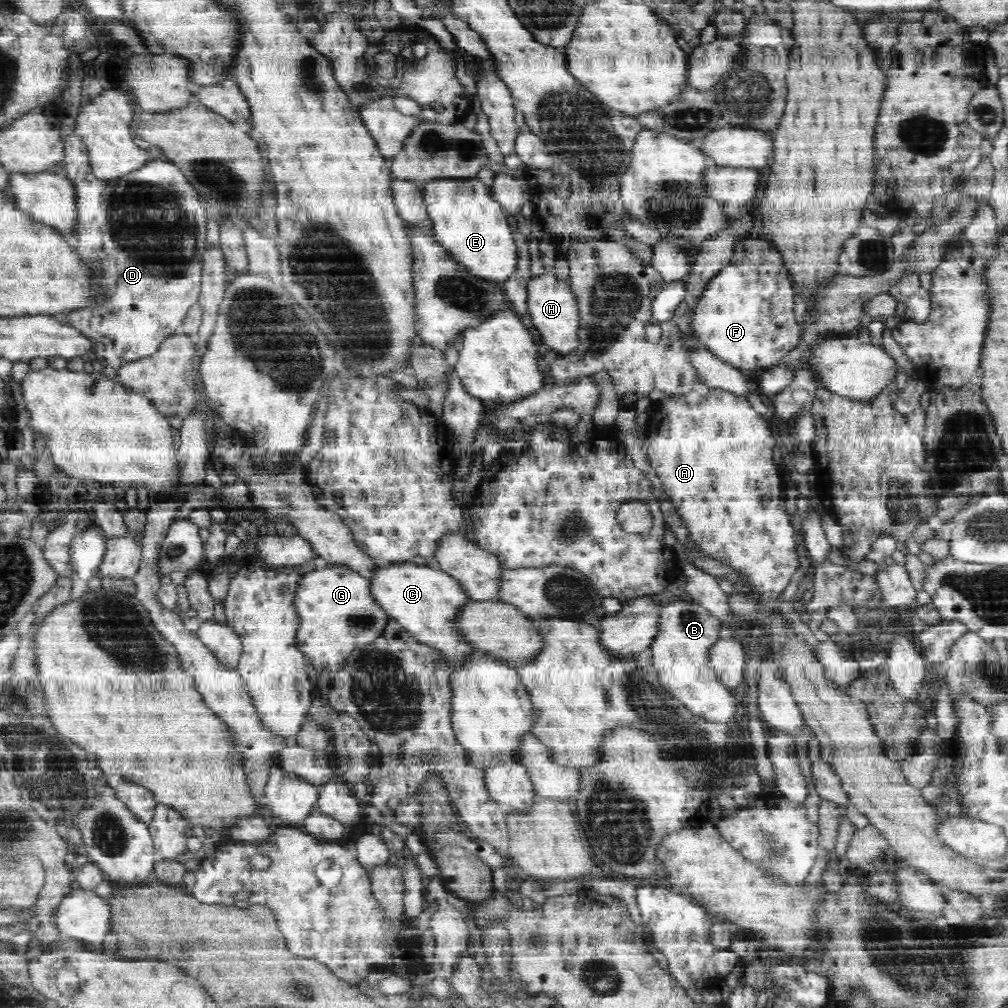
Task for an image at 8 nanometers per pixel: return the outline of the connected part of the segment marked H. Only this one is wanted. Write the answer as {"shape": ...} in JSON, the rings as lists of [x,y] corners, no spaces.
{"shape":[[[554,266],[543,276],[534,278],[529,284],[529,315],[531,322],[539,330],[541,342],[561,355],[576,350],[581,343],[581,314],[577,294],[568,280],[558,280]]]}

